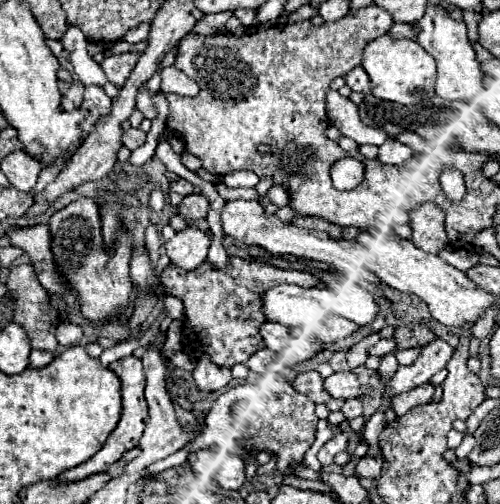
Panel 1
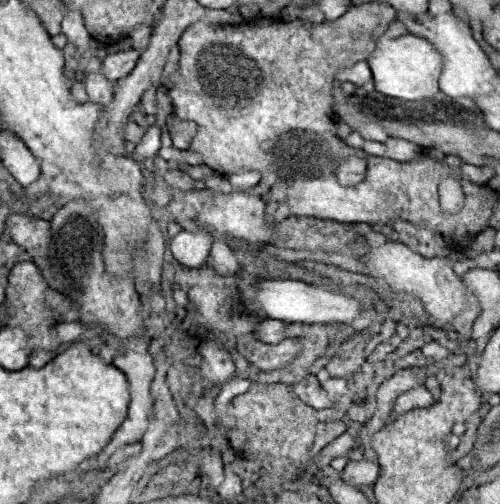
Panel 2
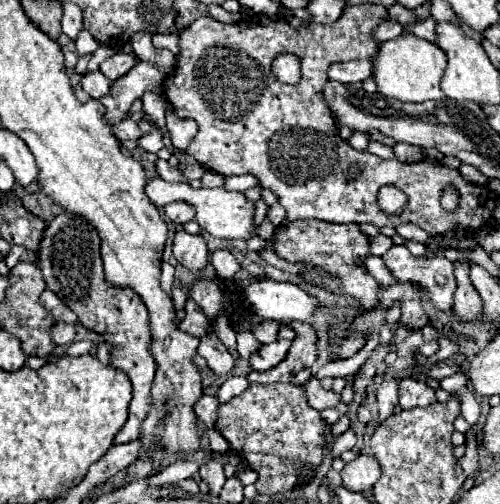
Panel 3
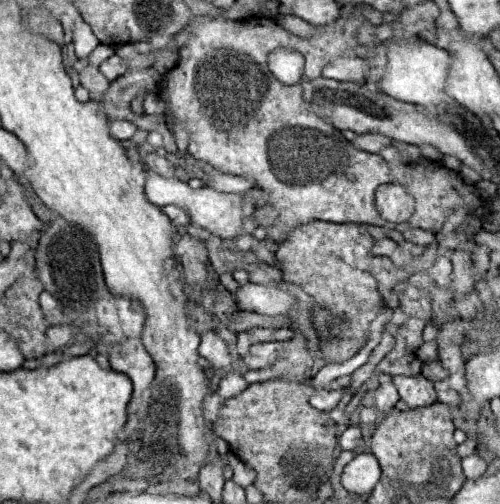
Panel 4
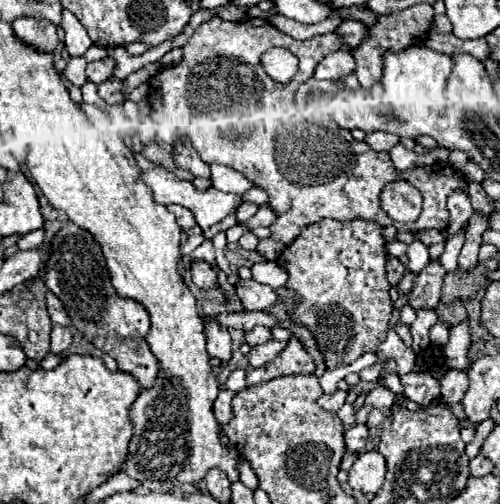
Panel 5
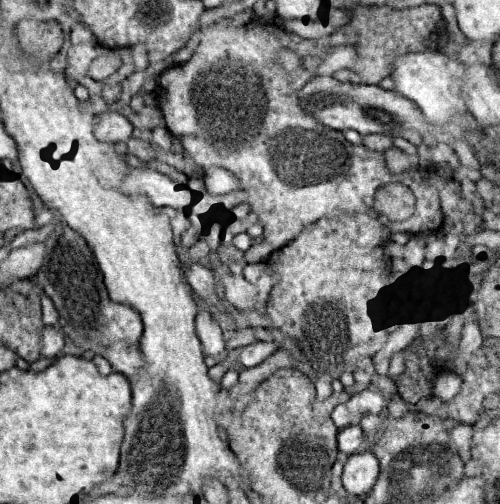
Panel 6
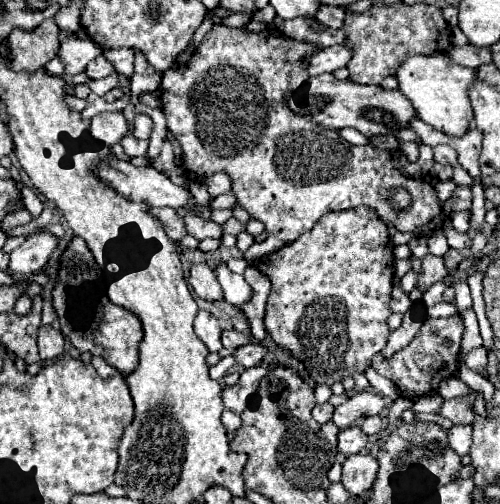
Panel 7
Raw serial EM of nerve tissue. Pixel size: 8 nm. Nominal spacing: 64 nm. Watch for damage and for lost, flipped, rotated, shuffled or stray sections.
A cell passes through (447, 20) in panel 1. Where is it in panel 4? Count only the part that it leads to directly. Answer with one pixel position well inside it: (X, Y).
(472, 81)

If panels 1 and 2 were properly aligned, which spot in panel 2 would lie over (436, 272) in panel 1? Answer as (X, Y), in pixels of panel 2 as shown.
(433, 276)

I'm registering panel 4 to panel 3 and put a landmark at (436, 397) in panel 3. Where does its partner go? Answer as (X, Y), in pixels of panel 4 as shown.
(436, 397)

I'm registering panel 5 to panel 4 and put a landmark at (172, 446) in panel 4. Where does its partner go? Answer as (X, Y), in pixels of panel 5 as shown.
(178, 445)

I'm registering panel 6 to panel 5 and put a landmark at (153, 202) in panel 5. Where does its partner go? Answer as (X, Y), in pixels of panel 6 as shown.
(147, 203)

